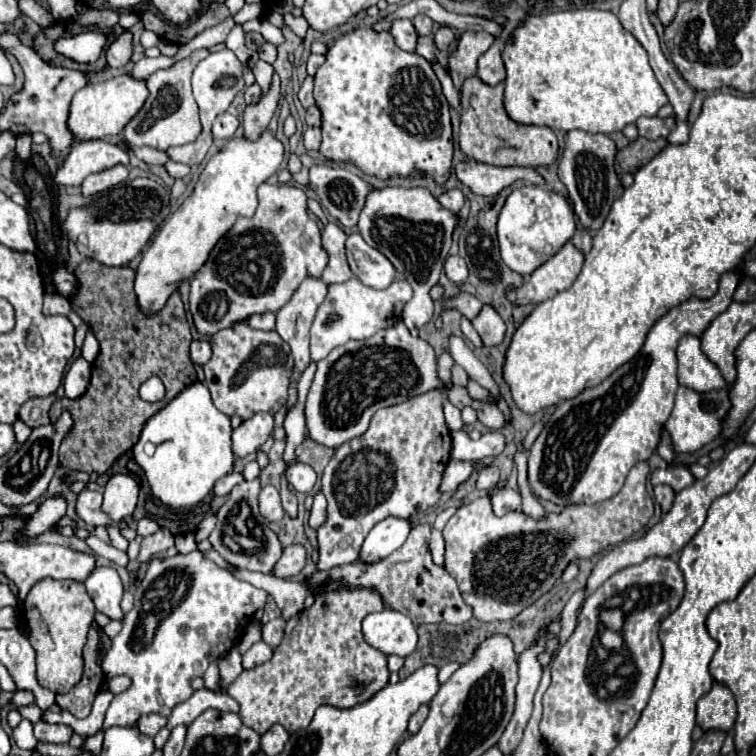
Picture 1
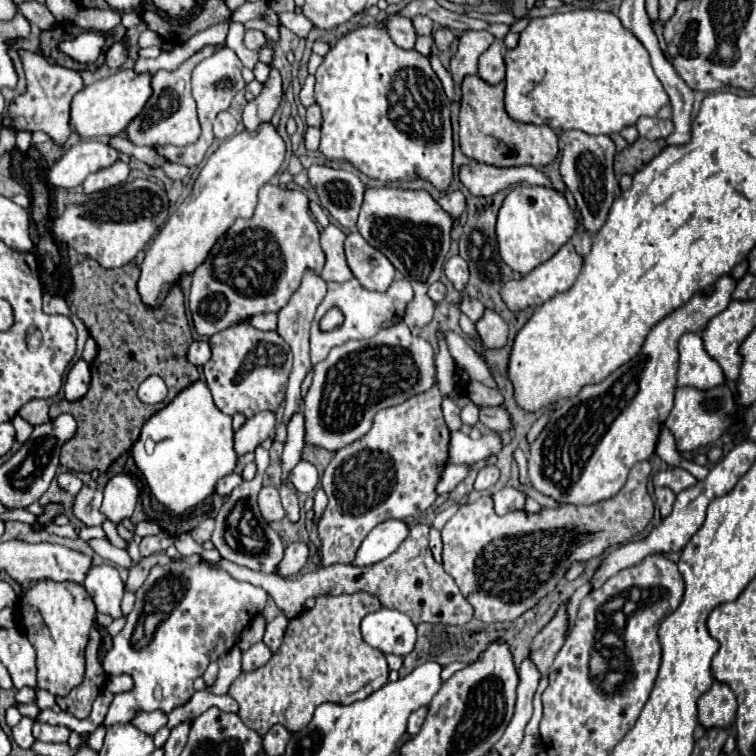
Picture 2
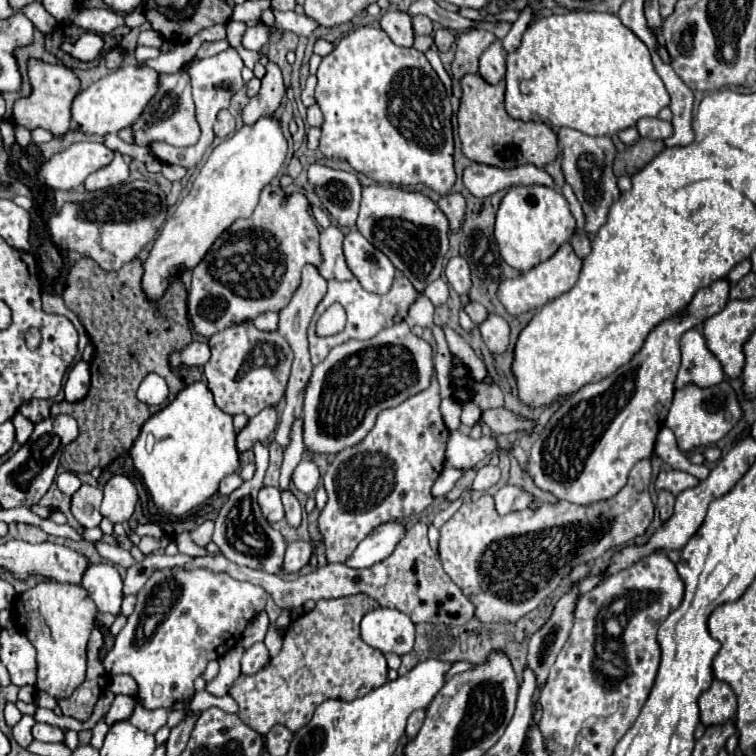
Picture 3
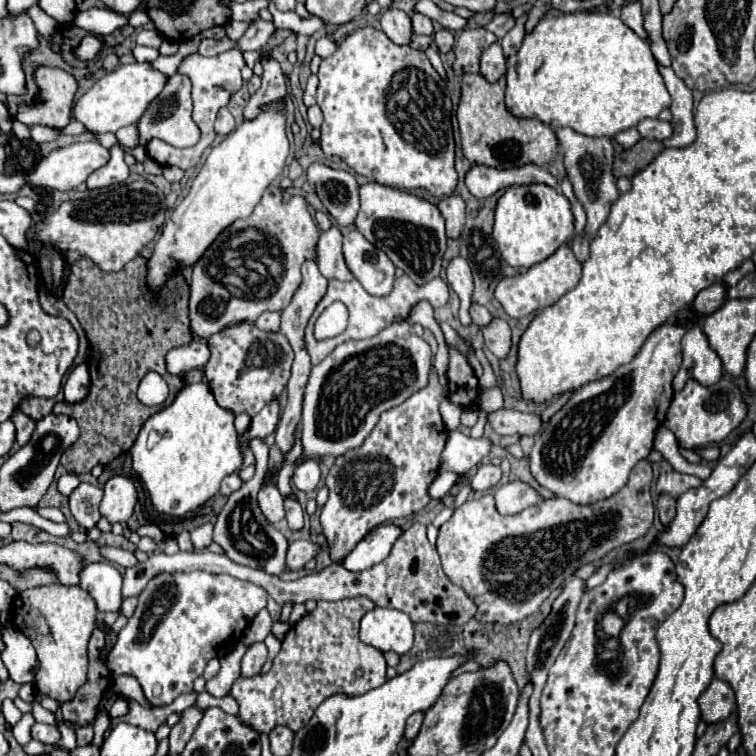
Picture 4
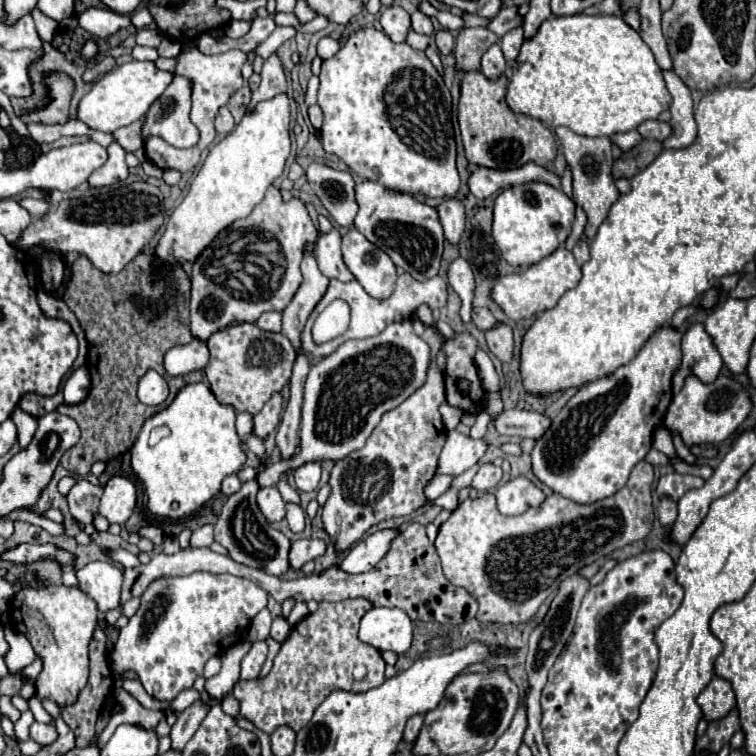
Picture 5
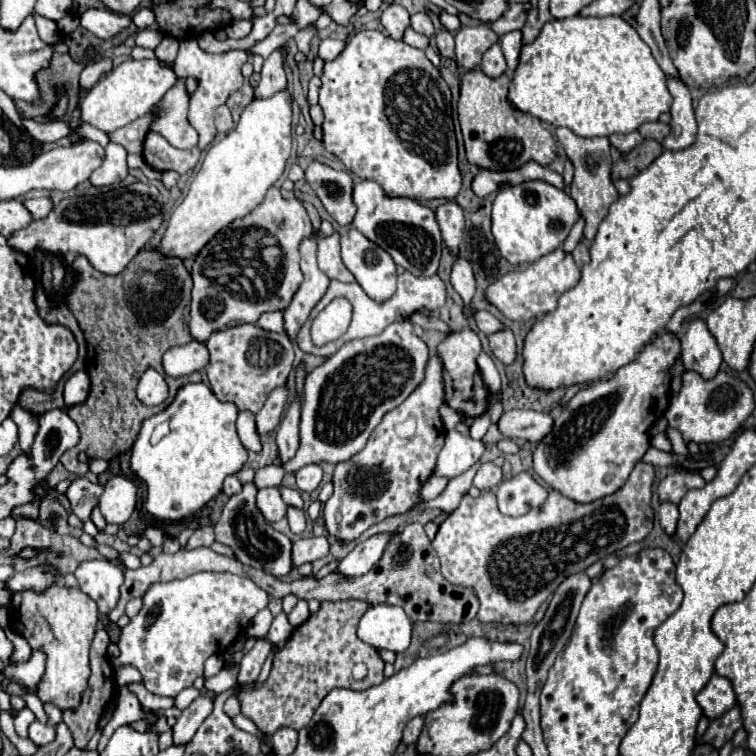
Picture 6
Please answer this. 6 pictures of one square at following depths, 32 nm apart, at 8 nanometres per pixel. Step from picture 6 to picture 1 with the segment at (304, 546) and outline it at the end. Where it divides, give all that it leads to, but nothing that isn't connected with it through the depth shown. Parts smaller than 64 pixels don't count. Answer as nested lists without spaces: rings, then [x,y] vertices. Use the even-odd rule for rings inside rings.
[[[288,546],[282,552],[282,558],[276,562],[272,574],[276,578],[292,578],[300,574],[306,564],[306,550],[302,546]]]

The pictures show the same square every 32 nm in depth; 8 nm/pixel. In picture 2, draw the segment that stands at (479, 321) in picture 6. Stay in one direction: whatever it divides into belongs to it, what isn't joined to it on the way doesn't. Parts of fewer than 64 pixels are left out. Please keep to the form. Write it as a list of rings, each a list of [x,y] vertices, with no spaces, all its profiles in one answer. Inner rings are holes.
[[[462,294],[458,306],[460,306],[460,310],[462,310],[462,312],[472,320],[472,322],[476,322],[476,320],[482,316],[482,312],[484,312],[484,304],[478,302],[476,298],[466,296],[466,294]]]

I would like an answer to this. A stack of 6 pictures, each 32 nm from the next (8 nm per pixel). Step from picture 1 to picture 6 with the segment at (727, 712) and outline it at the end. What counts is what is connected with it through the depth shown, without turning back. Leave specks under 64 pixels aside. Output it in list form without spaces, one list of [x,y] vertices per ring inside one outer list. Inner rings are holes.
[[[714,674],[710,682],[704,686],[704,690],[696,696],[696,700],[704,710],[704,716],[712,720],[712,718],[720,718],[720,714],[726,714],[736,704],[736,694],[728,678]]]

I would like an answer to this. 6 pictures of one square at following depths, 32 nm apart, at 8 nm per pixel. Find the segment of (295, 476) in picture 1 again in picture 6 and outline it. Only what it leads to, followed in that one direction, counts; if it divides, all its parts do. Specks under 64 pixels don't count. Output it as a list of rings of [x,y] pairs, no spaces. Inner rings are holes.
[[[308,464],[304,468],[300,468],[296,472],[296,484],[298,484],[298,490],[304,490],[304,492],[312,492],[320,486],[320,480],[322,480],[322,468],[320,464]]]

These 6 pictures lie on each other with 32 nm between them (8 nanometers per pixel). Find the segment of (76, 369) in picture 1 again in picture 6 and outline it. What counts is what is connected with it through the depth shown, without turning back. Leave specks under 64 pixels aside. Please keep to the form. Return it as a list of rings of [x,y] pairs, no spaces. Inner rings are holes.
[[[86,370],[74,372],[66,380],[66,386],[64,386],[64,402],[66,402],[66,406],[74,406],[74,404],[84,402],[84,398],[88,396],[88,390],[90,390],[90,382],[88,382]]]

